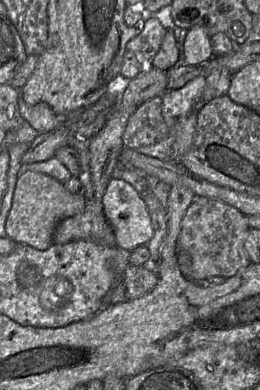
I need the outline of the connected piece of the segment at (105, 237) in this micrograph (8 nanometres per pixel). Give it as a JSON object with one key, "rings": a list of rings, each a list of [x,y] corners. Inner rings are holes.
{"rings":[[[95,197],[87,201],[83,212],[61,220],[54,230],[54,244],[78,240],[89,240],[107,247],[116,246],[115,233],[105,217],[102,201]]]}

